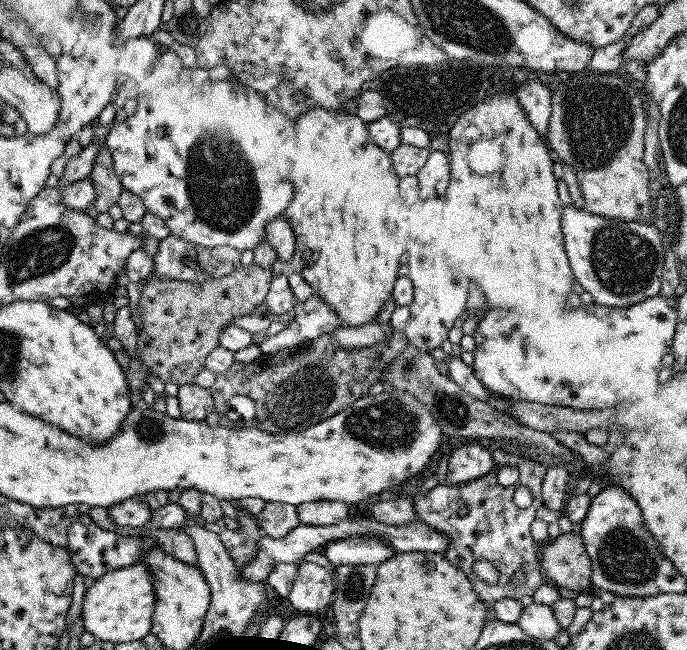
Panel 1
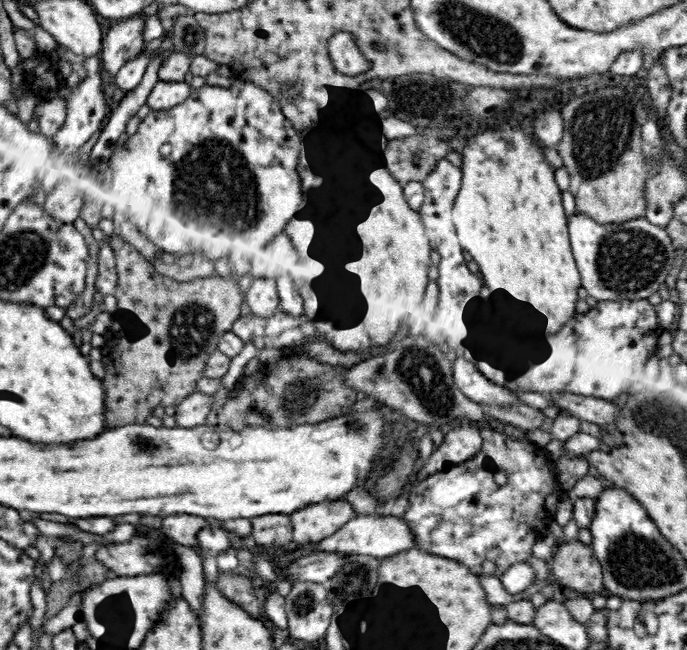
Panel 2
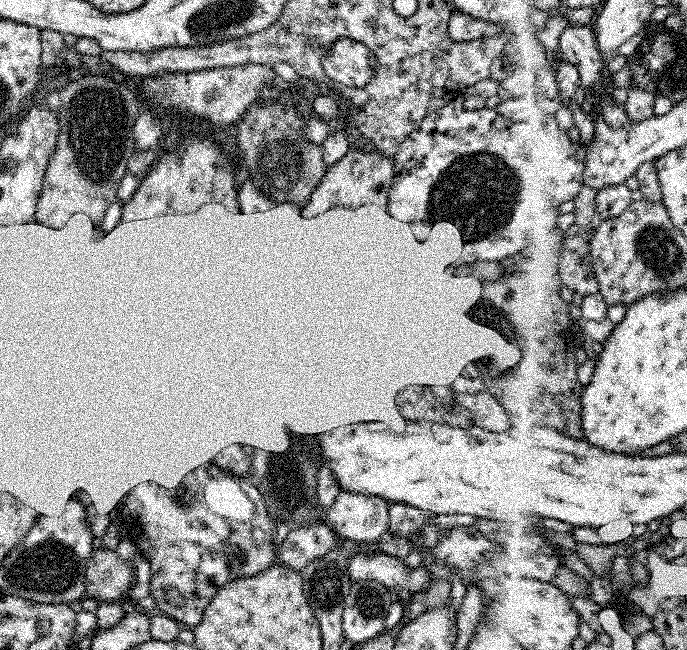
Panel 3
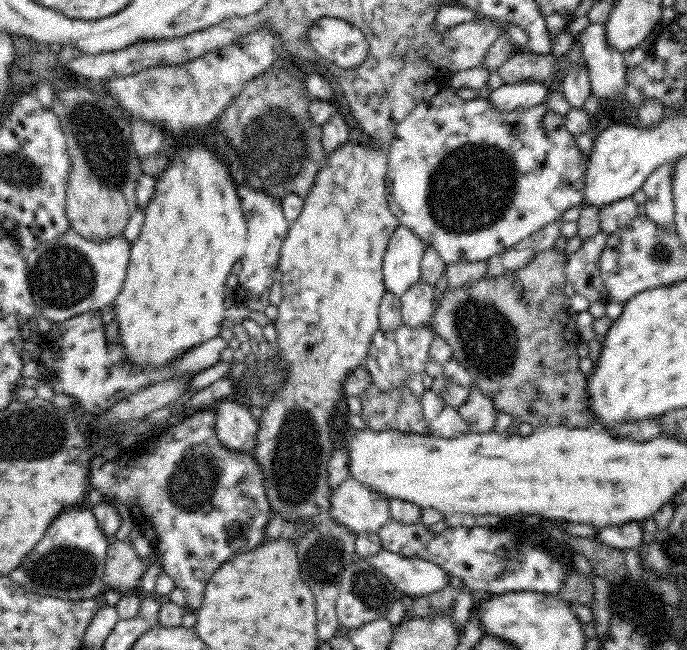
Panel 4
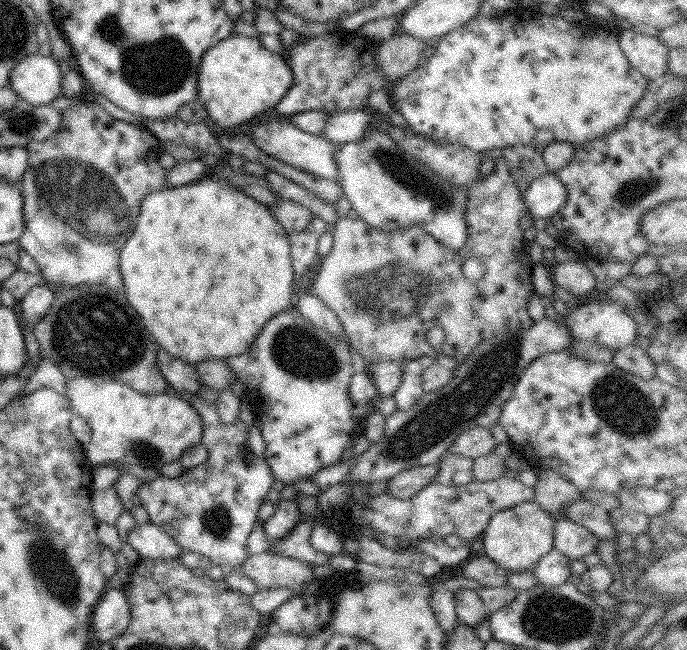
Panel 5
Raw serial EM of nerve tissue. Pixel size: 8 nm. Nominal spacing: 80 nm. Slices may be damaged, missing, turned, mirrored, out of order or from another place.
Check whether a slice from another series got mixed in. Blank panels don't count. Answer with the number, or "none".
5

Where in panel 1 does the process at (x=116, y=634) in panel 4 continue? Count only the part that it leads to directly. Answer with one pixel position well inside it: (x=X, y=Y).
(x=535, y=620)

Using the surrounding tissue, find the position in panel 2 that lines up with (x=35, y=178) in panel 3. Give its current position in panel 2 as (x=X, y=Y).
(x=644, y=181)

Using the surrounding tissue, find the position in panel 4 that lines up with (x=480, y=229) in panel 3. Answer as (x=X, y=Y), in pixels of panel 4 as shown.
(x=478, y=221)

